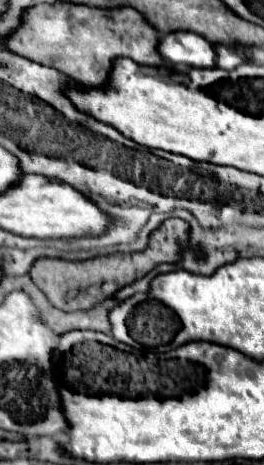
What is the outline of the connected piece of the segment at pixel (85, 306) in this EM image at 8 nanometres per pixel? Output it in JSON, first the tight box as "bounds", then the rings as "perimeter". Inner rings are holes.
{"bounds":[29,219,189,311],"perimeter":[[[167,219],[153,233],[149,235],[149,243],[143,251],[113,253],[107,257],[95,257],[95,259],[85,259],[85,261],[41,257],[35,261],[29,275],[57,309],[89,311],[101,301],[115,295],[115,291],[119,291],[121,287],[131,285],[133,281],[145,277],[159,263],[177,263],[181,259],[181,251],[189,247],[189,225],[183,219]]]}

